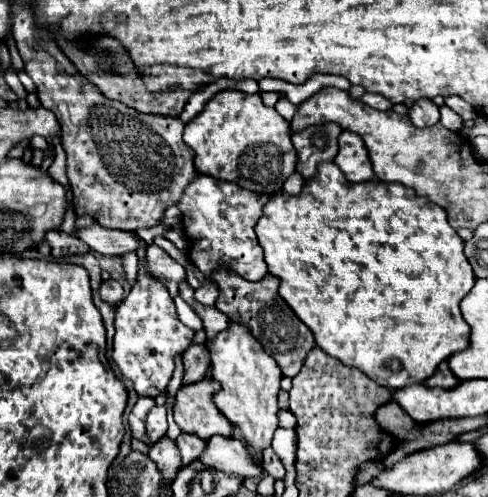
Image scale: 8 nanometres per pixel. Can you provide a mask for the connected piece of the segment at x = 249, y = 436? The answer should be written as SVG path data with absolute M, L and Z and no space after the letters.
M237 322L215 336L215 340L207 342L207 348L211 354L211 376L221 382L221 390L215 392L213 402L223 412L223 416L241 430L243 442L247 442L253 454L259 456L271 446L273 432L279 428L277 392L283 374L277 362L265 354L263 346L251 336L251 332Z

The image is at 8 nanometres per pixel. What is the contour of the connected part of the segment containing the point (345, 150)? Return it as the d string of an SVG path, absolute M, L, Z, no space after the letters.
M343 130L343 134L339 136L339 154L335 156L335 164L343 170L349 182L367 182L373 178L367 148L355 132Z

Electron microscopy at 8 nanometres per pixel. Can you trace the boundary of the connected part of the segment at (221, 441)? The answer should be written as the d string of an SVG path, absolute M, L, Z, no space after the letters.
M209 438L199 460L205 466L213 466L227 474L239 474L241 478L255 478L263 474L263 468L249 454L247 446L237 438Z

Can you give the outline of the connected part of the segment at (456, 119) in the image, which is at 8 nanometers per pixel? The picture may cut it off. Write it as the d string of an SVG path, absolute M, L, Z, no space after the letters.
M441 106L441 124L445 126L445 128L449 128L449 130L453 130L453 132L457 132L457 130L461 130L461 126L463 126L463 120L461 120L461 116L459 114L455 114L449 106Z

